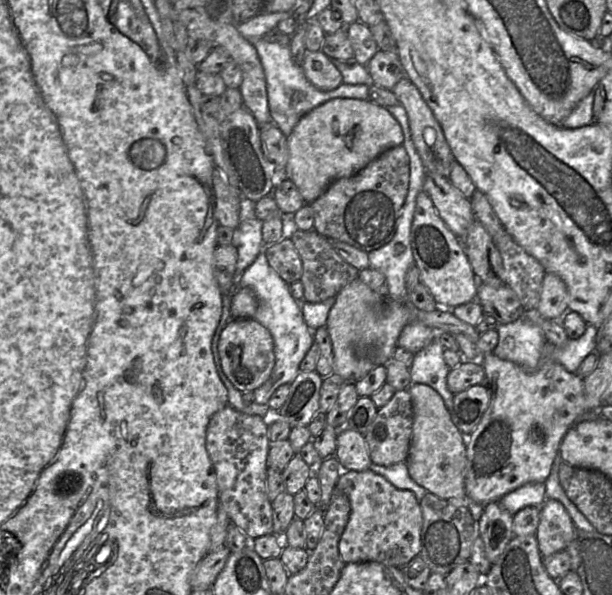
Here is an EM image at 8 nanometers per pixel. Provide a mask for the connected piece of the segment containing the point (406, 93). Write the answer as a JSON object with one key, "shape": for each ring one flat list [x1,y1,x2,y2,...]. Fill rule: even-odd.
{"shape":[[407,78,401,79,391,90,405,108,414,145,419,153,426,172,436,173,448,179,455,158,445,139,442,128,423,99,418,88]]}

